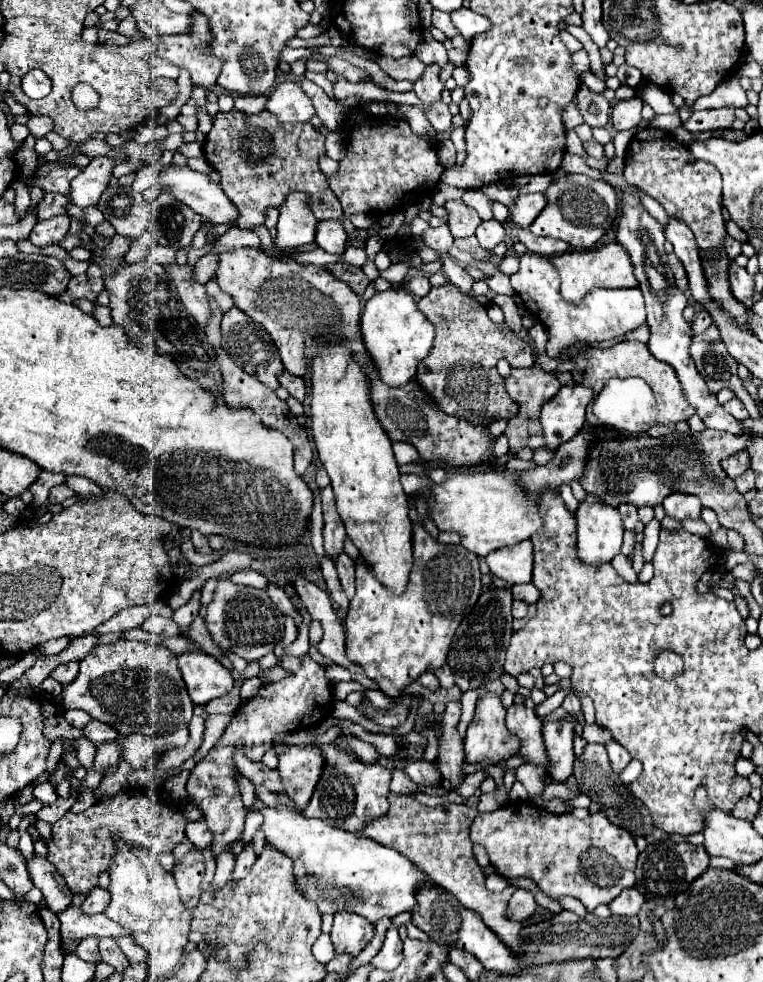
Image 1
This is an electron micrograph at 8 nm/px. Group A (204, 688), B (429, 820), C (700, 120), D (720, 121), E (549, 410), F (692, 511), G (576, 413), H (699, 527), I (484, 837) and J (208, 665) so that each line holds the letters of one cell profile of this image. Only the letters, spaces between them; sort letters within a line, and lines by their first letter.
A J
B
C D
E G
F
H
I

